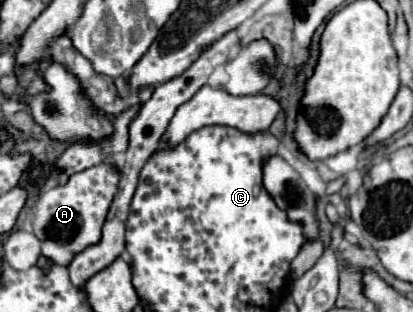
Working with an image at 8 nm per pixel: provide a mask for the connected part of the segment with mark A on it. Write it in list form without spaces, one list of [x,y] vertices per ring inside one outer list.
[[[102,162],[72,174],[66,184],[44,192],[36,202],[36,212],[32,218],[32,232],[42,244],[42,256],[54,264],[68,266],[78,252],[98,244],[102,240],[102,226],[118,190],[118,182],[120,170],[110,162]]]

